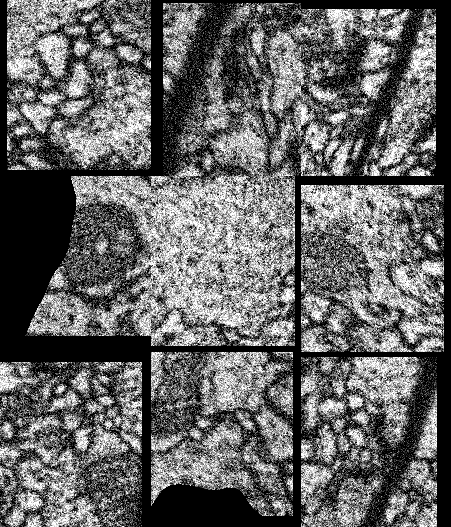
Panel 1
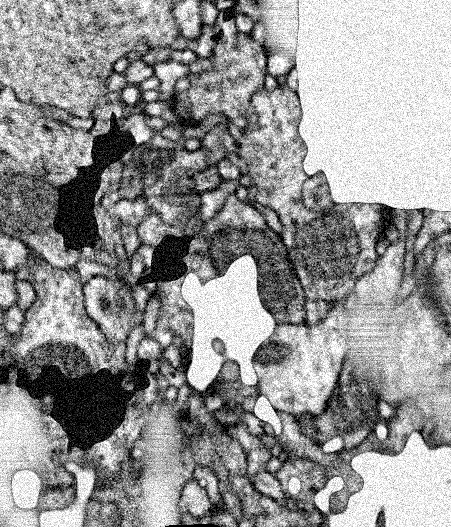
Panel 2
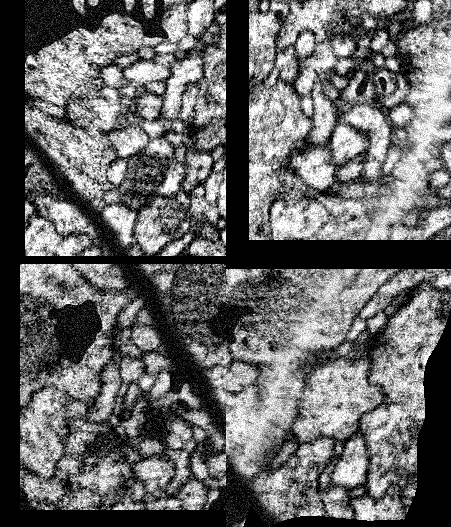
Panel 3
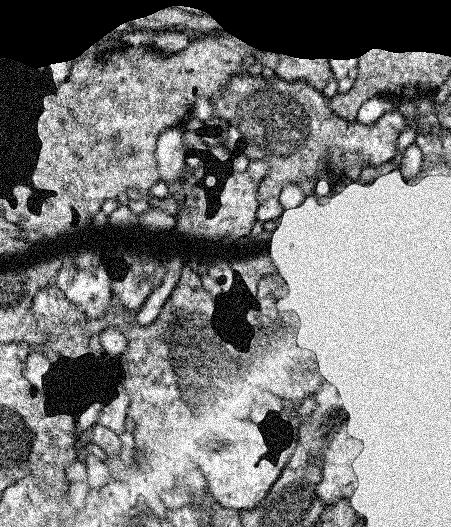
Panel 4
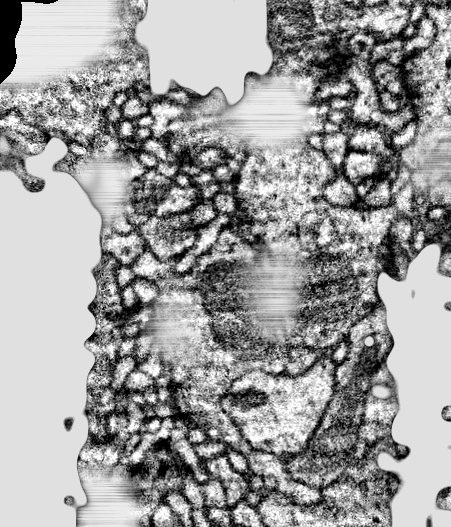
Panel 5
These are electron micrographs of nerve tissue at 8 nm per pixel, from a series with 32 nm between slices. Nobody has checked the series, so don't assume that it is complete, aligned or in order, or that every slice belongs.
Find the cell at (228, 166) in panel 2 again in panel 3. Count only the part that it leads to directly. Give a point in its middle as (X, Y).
(212, 185)

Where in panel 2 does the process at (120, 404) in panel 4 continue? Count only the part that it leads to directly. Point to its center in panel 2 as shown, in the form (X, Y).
(164, 337)

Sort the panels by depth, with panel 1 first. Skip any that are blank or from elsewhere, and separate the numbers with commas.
1, 2, 5, 4, 3

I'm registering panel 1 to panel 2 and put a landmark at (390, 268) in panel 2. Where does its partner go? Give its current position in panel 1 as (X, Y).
(251, 133)

